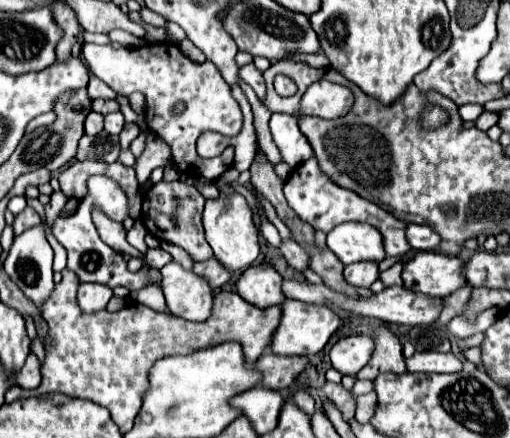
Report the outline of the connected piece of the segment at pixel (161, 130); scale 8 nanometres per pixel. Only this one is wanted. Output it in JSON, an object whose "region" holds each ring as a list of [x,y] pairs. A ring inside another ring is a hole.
{"region":[[[84,43],[82,45],[82,57],[90,69],[92,75],[96,75],[98,79],[102,79],[108,87],[112,87],[118,95],[130,95],[134,91],[140,91],[146,97],[146,125],[152,133],[156,133],[160,139],[164,139],[170,149],[172,149],[172,163],[178,171],[184,173],[192,173],[196,171],[198,177],[204,177],[208,181],[216,181],[228,167],[232,167],[234,161],[234,147],[226,147],[222,151],[220,157],[214,159],[202,159],[196,153],[196,139],[200,137],[202,131],[218,131],[226,137],[234,137],[240,133],[242,129],[242,111],[240,105],[236,103],[236,99],[230,93],[230,85],[224,83],[220,71],[216,67],[212,67],[212,63],[204,61],[204,63],[194,63],[190,61],[178,45],[174,43],[150,43],[150,45],[142,45],[142,47],[120,47],[114,49],[110,45],[94,45],[94,43]],[[176,101],[184,101],[186,109],[182,115],[172,115],[172,107]]]}

